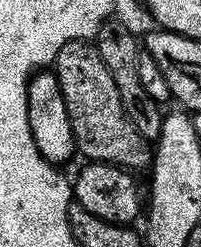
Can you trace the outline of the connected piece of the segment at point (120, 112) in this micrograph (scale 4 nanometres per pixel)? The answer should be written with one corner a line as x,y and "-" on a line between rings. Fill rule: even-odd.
70,41
60,47
52,62
52,72
60,83
60,91
68,107
77,152
83,153
86,161
103,161
131,171
151,168
151,142
142,137
132,119
128,119
124,103
120,103
120,91
116,91
116,83
112,83
112,75
108,75
108,67
104,67
93,44

